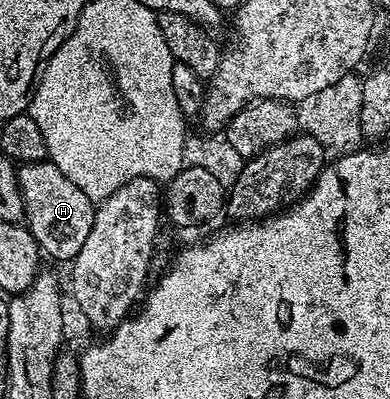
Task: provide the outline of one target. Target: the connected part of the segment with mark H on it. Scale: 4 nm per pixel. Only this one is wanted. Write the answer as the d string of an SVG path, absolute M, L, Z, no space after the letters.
M52 161L20 165L16 170L16 178L24 204L23 224L34 235L41 254L45 258L53 257L56 261L71 262L89 238L97 206L81 189L74 187L70 179L66 179L66 175L62 175Z

